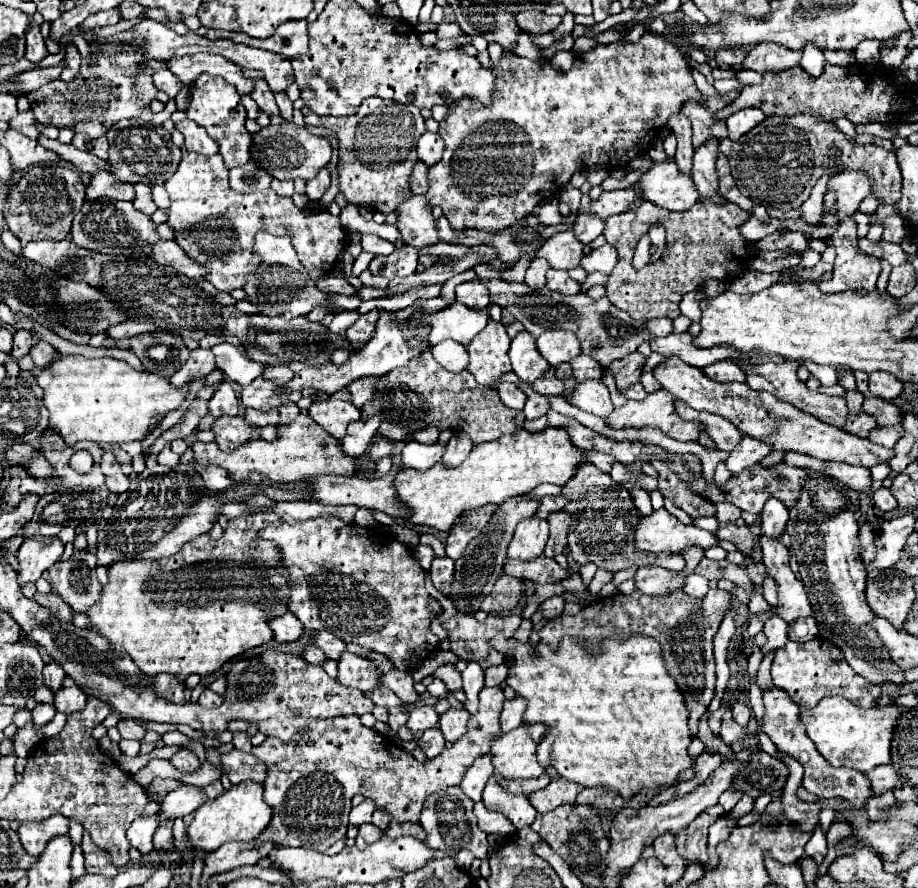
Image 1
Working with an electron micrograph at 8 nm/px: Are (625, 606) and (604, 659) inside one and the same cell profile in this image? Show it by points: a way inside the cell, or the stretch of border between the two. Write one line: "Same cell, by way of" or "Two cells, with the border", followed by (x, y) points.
Two cells, with the border (571, 636), (588, 638), (594, 642), (596, 647), (601, 640), (612, 636), (616, 630), (623, 631), (626, 634), (641, 633), (656, 638)

